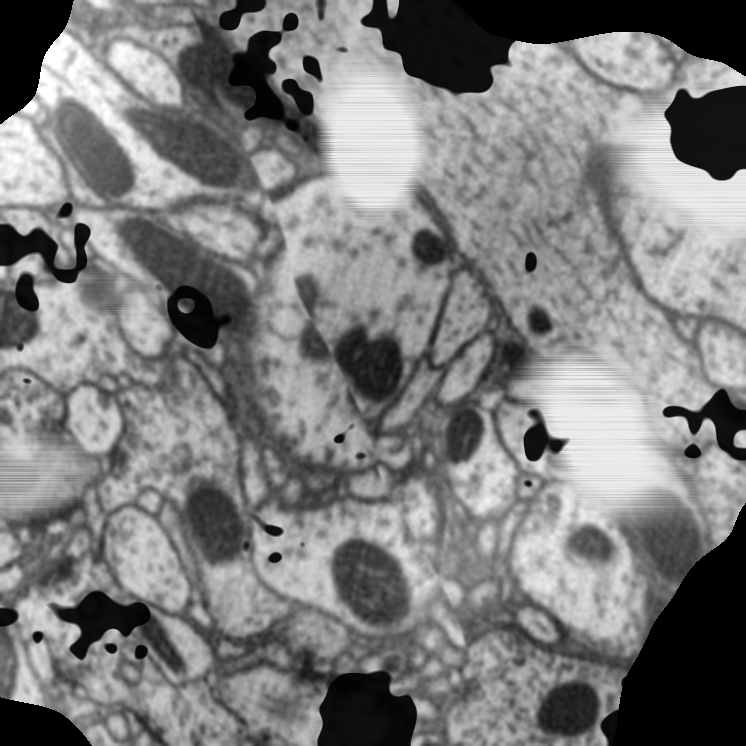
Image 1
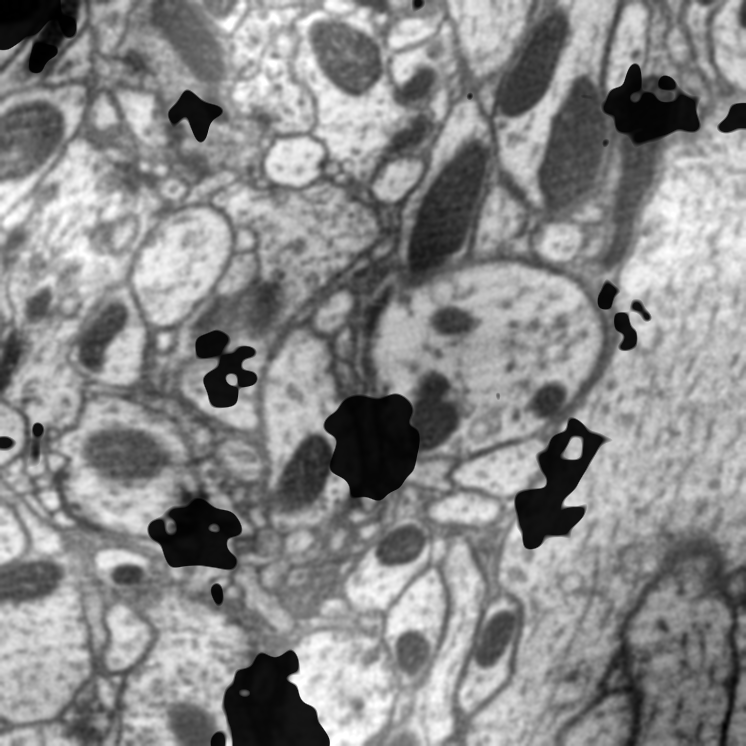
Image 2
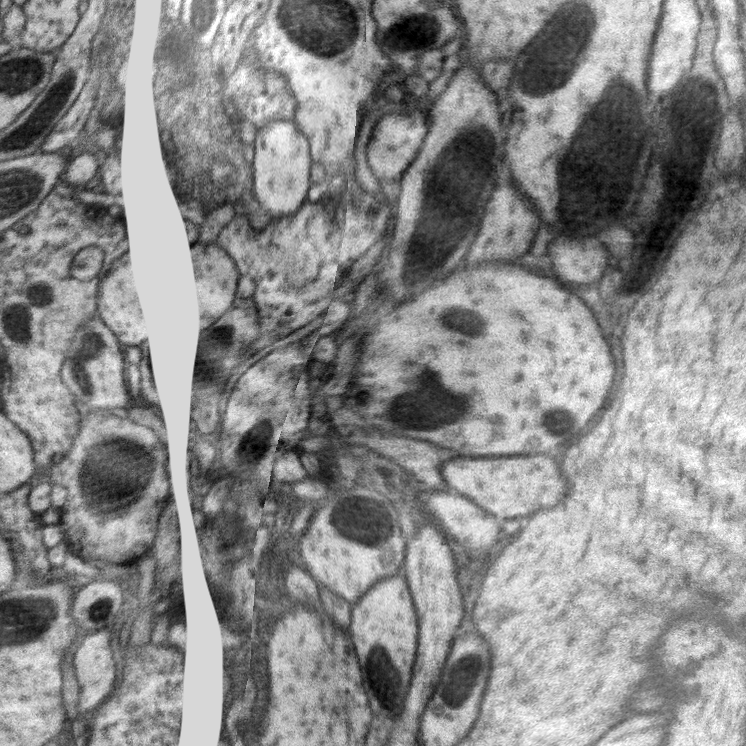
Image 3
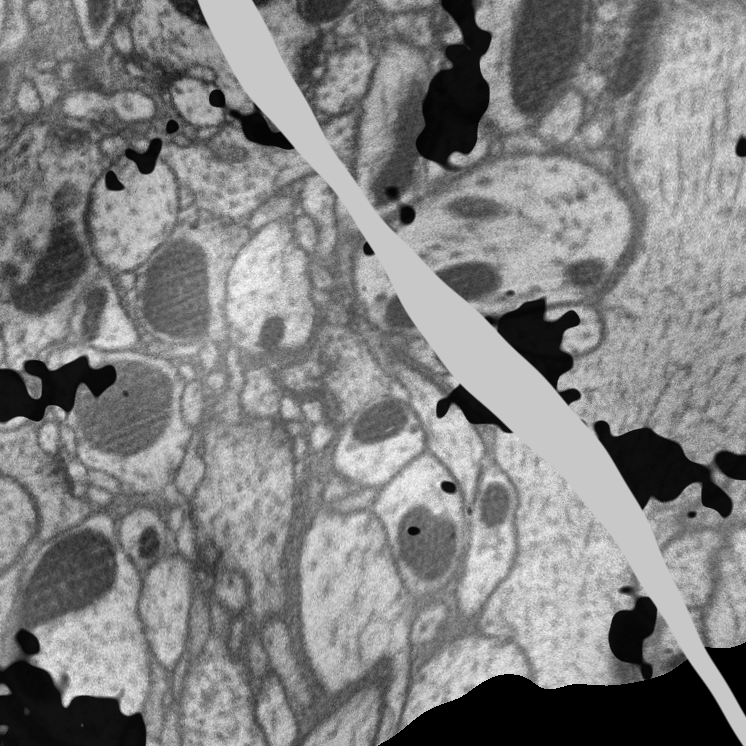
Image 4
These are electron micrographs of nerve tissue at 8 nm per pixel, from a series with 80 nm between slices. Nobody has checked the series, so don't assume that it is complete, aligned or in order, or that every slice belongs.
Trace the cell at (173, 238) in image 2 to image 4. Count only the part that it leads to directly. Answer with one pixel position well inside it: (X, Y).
(135, 206)

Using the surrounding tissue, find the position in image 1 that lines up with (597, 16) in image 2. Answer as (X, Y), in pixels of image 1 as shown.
(95, 81)

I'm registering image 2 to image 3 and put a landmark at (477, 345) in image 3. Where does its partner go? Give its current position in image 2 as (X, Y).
(475, 345)

